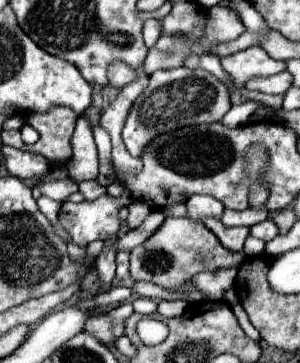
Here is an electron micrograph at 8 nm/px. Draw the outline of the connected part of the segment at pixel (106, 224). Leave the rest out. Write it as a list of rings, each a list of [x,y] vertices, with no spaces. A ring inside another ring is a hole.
[[[126,189],[120,197],[110,197],[108,193],[90,203],[62,203],[58,221],[72,235],[72,241],[80,247],[96,239],[106,239],[116,235],[120,229],[118,211],[136,201],[136,197]]]

